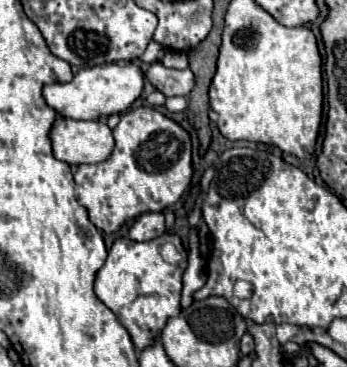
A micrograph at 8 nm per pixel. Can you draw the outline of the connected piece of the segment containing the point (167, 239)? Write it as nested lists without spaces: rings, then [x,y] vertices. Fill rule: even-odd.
[[[164,233],[144,243],[136,243],[126,237],[114,241],[104,267],[96,275],[94,291],[124,323],[136,351],[150,347],[150,343],[154,343],[154,335],[160,337],[166,319],[180,313],[184,271],[186,251],[182,247],[182,241],[172,233]]]

